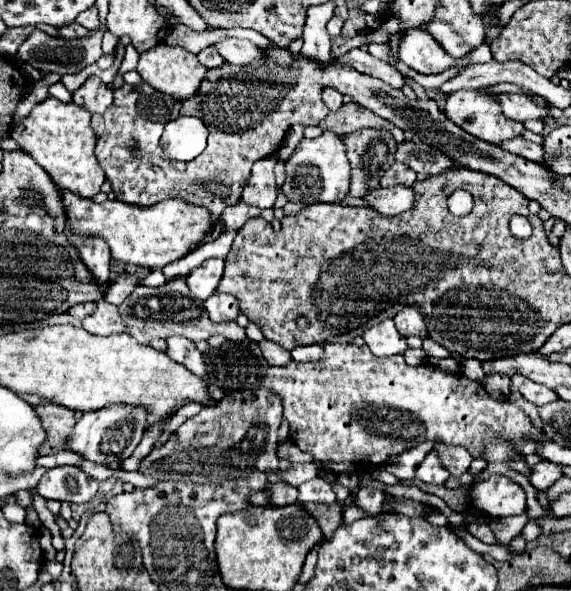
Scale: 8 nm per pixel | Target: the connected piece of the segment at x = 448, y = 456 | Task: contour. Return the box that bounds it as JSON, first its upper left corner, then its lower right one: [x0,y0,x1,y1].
[432,442,472,478]

